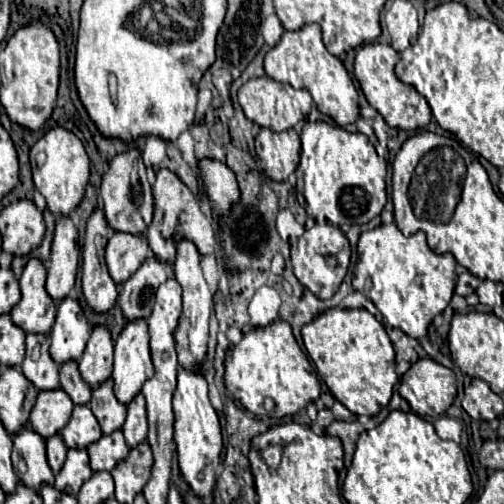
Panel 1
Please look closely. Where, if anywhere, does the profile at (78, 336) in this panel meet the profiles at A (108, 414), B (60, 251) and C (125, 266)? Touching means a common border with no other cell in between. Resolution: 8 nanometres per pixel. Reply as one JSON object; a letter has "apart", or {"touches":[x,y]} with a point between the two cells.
{"A":"apart","B":{"touches":[63,298]},"C":"apart"}

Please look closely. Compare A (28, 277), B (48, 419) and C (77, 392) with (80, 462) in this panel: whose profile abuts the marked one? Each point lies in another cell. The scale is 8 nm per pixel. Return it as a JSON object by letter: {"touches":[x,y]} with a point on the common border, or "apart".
{"A":"apart","B":"apart","C":"apart"}

